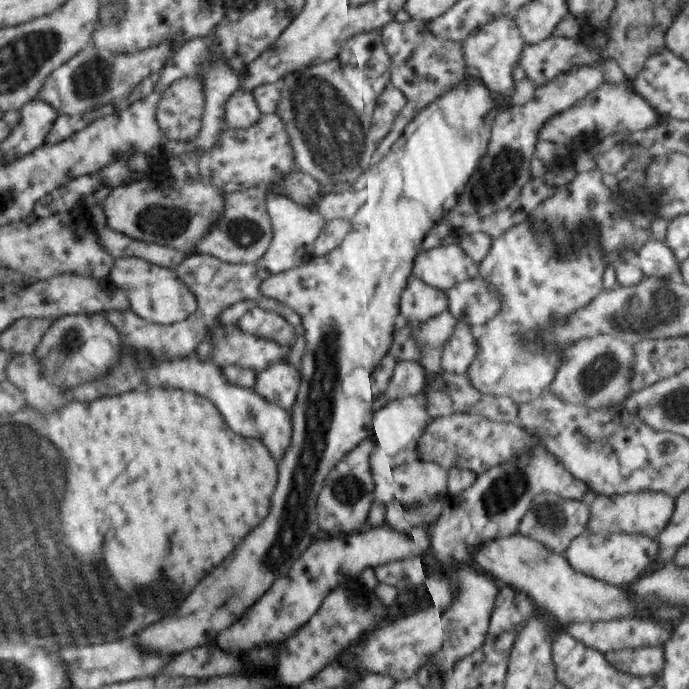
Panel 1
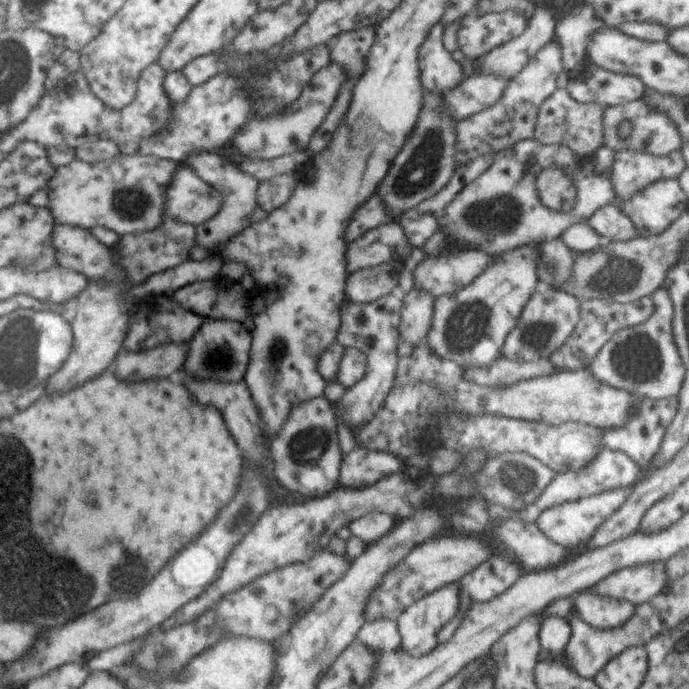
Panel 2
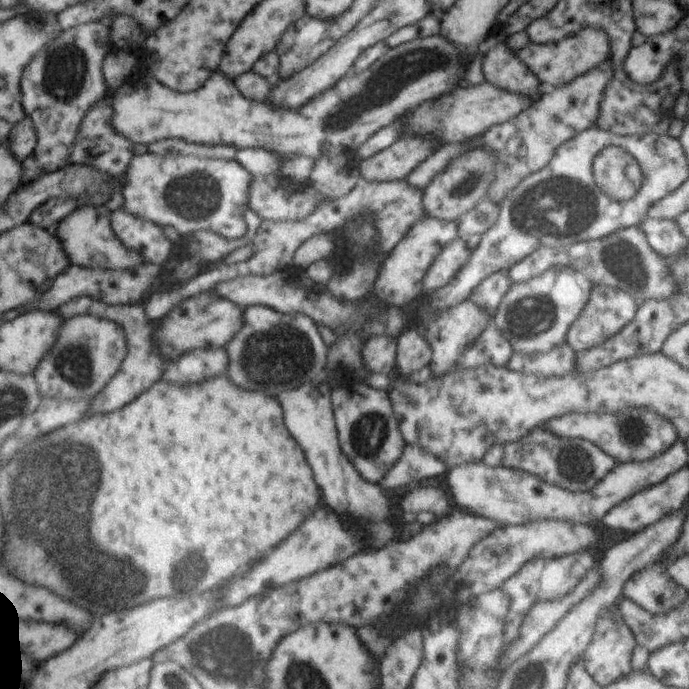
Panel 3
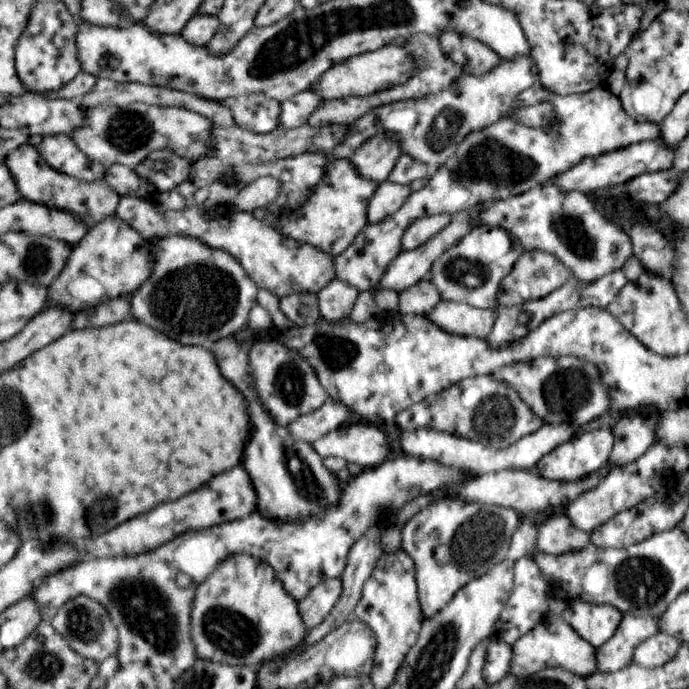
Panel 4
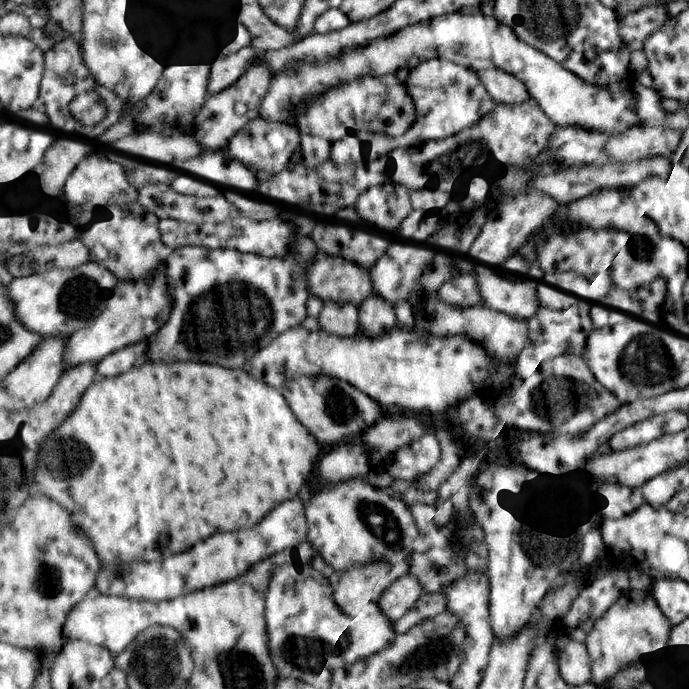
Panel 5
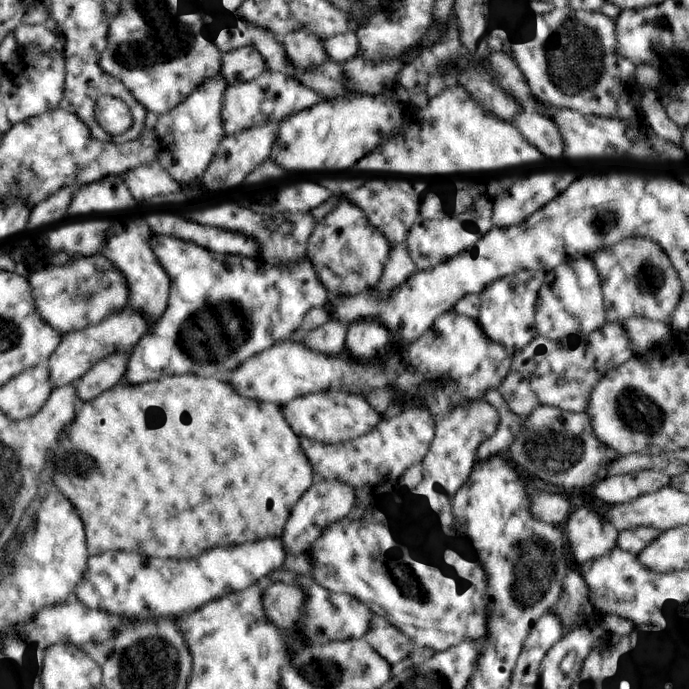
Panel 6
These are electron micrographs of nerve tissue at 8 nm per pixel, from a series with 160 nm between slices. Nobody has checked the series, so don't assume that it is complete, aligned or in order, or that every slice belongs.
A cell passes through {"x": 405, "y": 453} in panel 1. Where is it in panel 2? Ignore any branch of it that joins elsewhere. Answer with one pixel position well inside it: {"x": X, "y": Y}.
{"x": 375, "y": 328}

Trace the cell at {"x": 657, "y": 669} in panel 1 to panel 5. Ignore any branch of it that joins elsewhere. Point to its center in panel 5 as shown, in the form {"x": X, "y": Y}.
{"x": 615, "y": 502}

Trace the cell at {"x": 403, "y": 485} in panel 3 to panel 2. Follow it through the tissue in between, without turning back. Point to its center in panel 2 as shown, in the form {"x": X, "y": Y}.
{"x": 362, "y": 467}

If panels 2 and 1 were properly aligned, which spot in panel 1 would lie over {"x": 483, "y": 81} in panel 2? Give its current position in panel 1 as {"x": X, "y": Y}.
{"x": 557, "y": 114}

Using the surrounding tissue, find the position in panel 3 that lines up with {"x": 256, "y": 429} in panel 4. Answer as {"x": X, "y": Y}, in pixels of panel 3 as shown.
{"x": 337, "y": 487}

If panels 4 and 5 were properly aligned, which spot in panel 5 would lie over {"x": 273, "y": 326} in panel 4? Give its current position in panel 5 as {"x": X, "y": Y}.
{"x": 316, "y": 339}

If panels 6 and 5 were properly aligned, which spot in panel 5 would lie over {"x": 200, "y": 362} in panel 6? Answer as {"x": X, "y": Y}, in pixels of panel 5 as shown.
{"x": 206, "y": 353}

